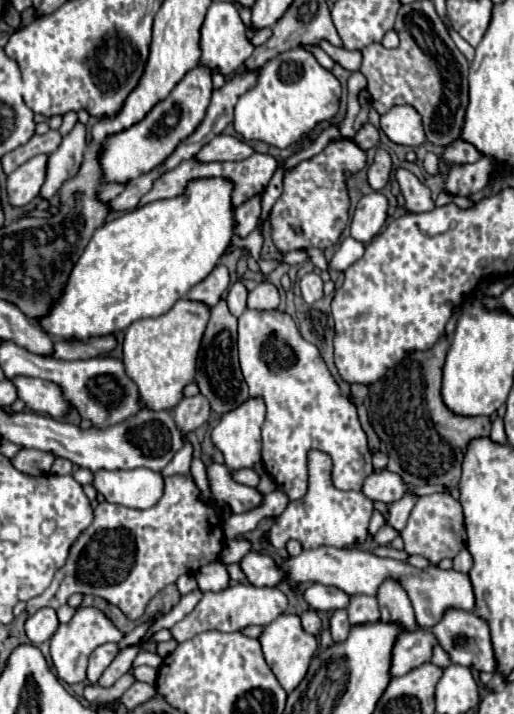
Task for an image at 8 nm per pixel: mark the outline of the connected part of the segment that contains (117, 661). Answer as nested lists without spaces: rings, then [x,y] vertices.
[[[127,647],[127,649],[121,649],[121,653],[113,659],[113,663],[105,669],[105,673],[101,675],[99,679],[99,685],[101,687],[111,687],[121,675],[125,675],[129,669],[131,669],[131,663],[135,659],[135,655],[139,653],[141,649],[139,647]]]

